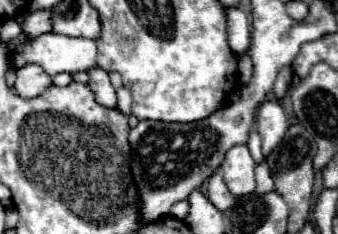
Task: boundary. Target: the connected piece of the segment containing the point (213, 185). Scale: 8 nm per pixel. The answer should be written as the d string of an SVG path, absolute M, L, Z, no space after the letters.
M216 172L208 180L208 200L218 208L218 210L228 210L234 206L234 196L226 188L222 176Z

